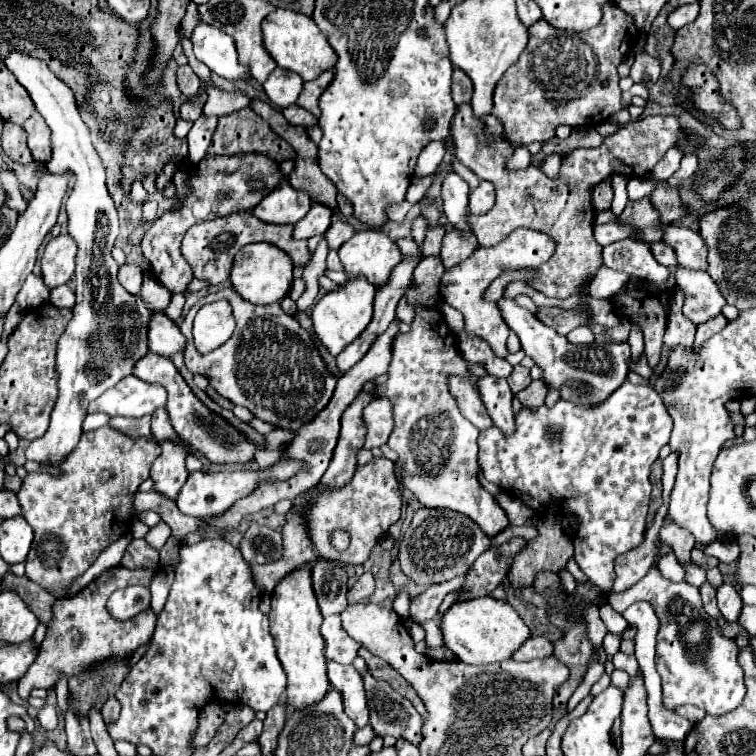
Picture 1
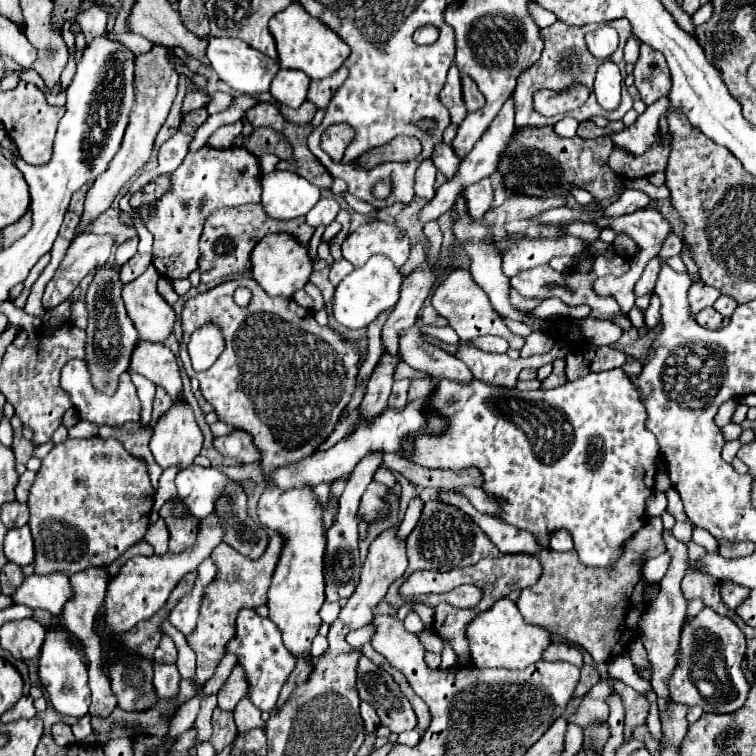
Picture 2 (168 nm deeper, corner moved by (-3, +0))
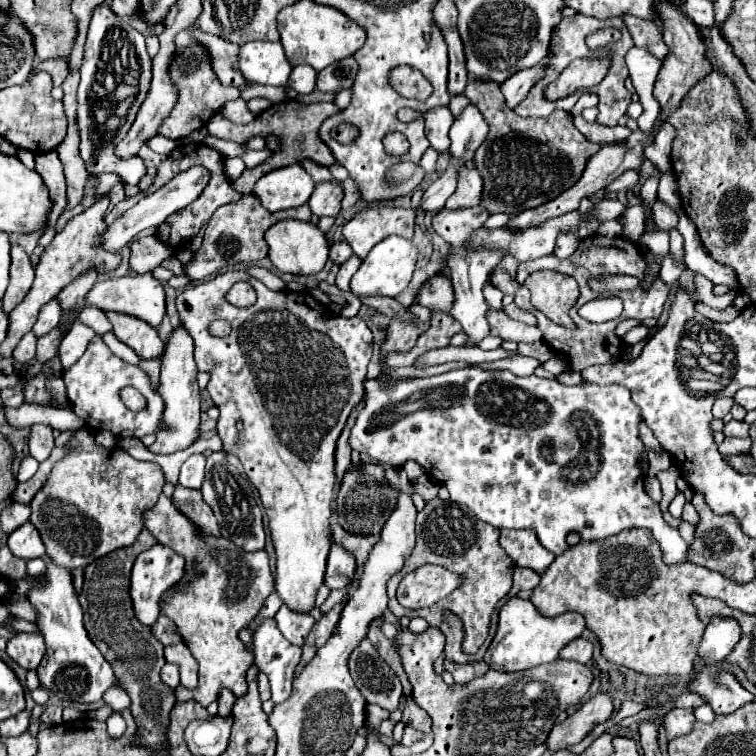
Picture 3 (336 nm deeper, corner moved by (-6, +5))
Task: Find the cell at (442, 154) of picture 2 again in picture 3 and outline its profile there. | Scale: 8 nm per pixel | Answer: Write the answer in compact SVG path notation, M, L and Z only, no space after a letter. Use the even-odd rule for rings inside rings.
M437 107L437 109L431 109L429 113L425 113L425 133L427 133L431 147L437 153L449 151L449 145L451 145L449 127L451 127L451 123L453 123L453 117L451 117L449 107Z

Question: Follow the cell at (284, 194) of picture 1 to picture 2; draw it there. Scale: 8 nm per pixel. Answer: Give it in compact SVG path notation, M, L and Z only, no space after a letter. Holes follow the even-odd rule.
M274 170L260 176L262 206L270 218L290 220L308 214L322 192L294 172Z

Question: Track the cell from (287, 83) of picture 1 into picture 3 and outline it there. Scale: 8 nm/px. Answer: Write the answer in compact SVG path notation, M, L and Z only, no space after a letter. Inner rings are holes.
M299 65L299 67L293 67L287 85L295 89L299 95L305 95L315 89L315 79L317 79L317 71L313 67Z

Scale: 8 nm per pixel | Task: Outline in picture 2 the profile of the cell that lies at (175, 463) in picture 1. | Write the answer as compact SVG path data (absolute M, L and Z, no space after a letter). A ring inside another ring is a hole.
M180 396L152 426L150 450L162 468L172 464L180 464L182 468L194 462L194 458L200 454L200 448L202 432L194 420L190 404L184 396Z

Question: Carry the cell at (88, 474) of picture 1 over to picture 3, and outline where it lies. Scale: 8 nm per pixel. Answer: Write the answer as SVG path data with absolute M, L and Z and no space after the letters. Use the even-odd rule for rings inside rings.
M79 429L73 433L69 443L65 443L71 451L53 465L47 483L37 491L31 501L31 517L29 521L41 533L41 539L47 549L47 557L55 561L55 565L65 569L87 567L99 557L105 557L111 551L131 547L131 543L143 531L143 513L155 505L165 485L163 471L155 463L137 461L121 447L105 449L95 443L95 437L89 429Z

